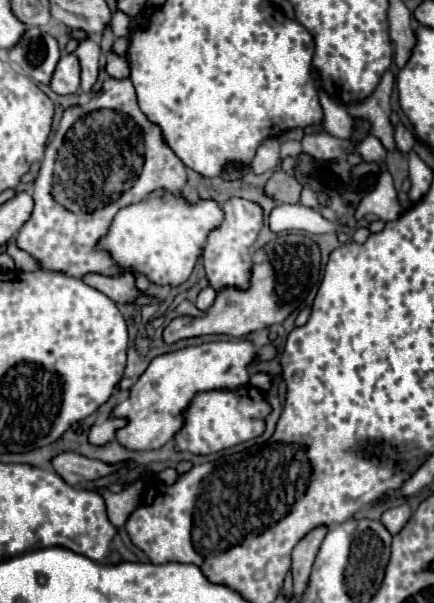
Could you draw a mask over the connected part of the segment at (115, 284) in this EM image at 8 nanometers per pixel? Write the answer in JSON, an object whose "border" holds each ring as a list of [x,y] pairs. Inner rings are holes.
{"border":[[[131,271],[123,273],[123,275],[115,275],[115,277],[103,277],[103,275],[89,275],[83,279],[85,283],[89,283],[93,289],[103,291],[109,299],[113,299],[115,303],[131,303],[135,299],[135,295],[139,293],[135,289],[135,279],[131,275]],[[93,279],[93,285],[91,285]]]}

